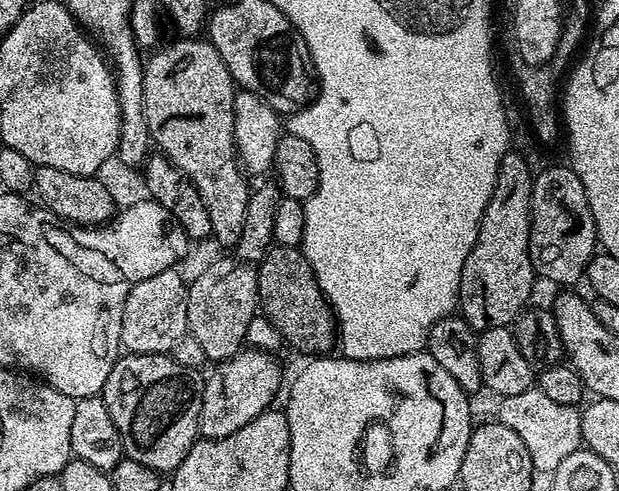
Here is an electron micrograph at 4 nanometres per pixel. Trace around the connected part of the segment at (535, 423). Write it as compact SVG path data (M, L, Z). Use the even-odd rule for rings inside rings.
M536 387L528 388L523 394L504 397L500 404L500 423L506 424L511 430L515 430L515 434L519 434L519 438L523 438L523 446L527 446L531 462L538 473L552 474L559 462L567 458L567 454L582 447L581 412L577 408L551 402L551 398L537 391Z

